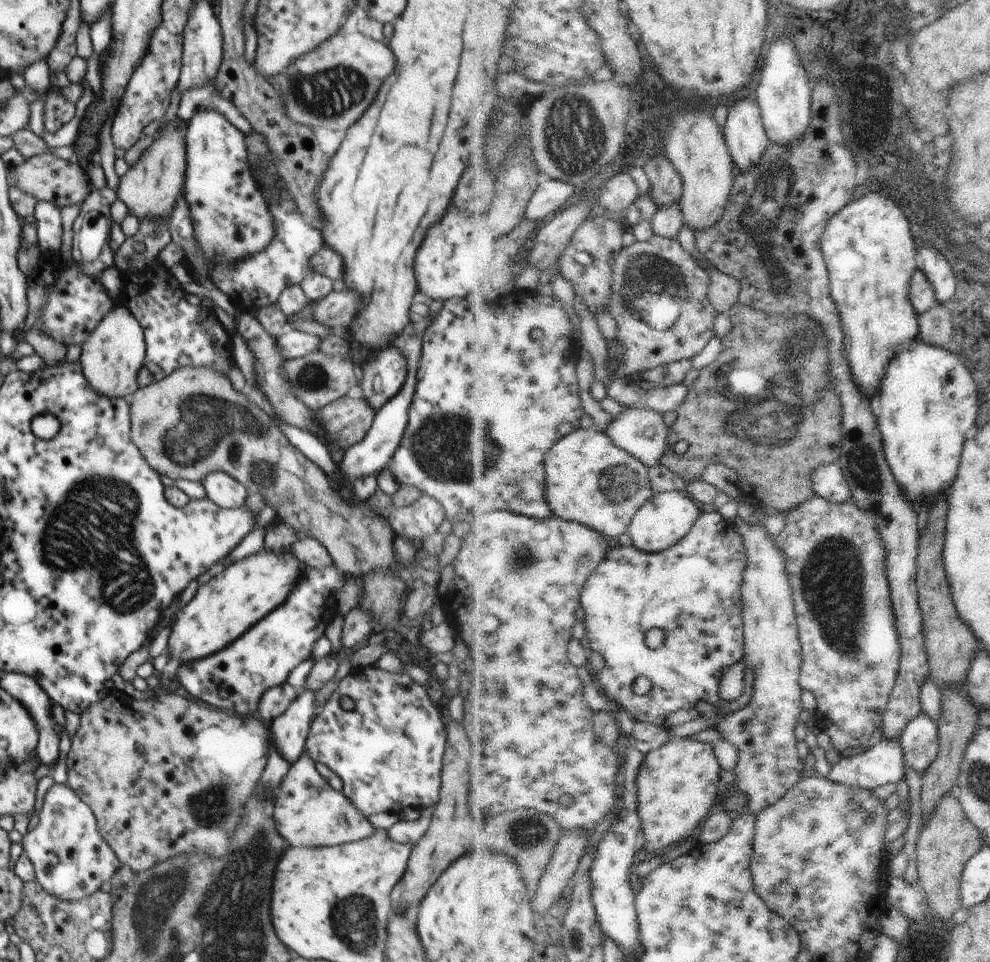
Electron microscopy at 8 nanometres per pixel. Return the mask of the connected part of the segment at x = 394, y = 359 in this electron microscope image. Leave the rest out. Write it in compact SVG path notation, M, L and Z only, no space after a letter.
M390 347L366 354L361 364L358 383L363 390L364 402L378 412L404 386L408 360L398 348Z

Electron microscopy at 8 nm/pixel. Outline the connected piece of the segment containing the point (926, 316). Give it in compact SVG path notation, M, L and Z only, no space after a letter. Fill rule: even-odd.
M935 304L928 312L918 316L920 342L936 348L946 348L952 336L953 304Z

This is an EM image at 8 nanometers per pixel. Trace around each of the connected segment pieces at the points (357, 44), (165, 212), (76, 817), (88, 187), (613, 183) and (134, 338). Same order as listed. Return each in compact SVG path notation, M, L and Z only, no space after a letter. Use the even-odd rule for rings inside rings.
M360 31L338 32L318 44L314 50L296 58L284 72L272 76L271 81L280 92L280 102L284 104L284 116L288 120L310 126L311 129L322 126L328 130L346 130L374 102L380 84L394 72L394 68L396 58L386 44L376 42ZM342 80L350 96L348 104L344 100Z
M168 122L160 128L158 138L144 150L140 158L132 165L124 176L120 177L117 198L127 204L132 215L144 218L170 218L174 206L178 204L178 196L183 192L186 172L185 134L180 130L180 122Z
M55 783L46 792L38 824L23 835L22 848L34 866L37 882L61 901L77 901L111 880L121 866L116 853L100 834L92 809L68 785Z
M52 153L30 157L25 159L22 164L9 169L11 186L17 187L21 192L33 196L38 201L52 202L59 207L80 206L93 189L87 169L76 159L64 160Z
M621 172L607 181L599 195L598 201L605 209L624 212L631 210L640 198L640 186L632 178L632 174Z
M124 304L106 314L81 346L79 358L84 376L94 392L108 398L129 399L138 390L137 376L145 359L145 338L142 326Z

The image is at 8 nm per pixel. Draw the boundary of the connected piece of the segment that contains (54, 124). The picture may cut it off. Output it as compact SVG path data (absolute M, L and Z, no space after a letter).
M52 86L44 102L44 128L52 134L70 122L75 116L74 112L76 112L76 104L70 102L68 97L64 97L61 90L58 86Z

